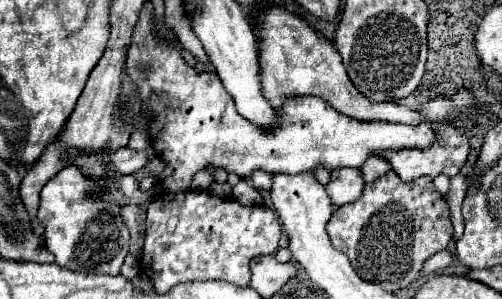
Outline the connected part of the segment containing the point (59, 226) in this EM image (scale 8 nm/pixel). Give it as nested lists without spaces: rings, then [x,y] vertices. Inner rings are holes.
[[[76,167],[62,169],[50,179],[40,193],[38,221],[44,225],[44,243],[54,253],[56,263],[68,269],[80,269],[86,273],[120,273],[124,257],[128,255],[130,233],[120,215],[118,203],[102,201],[90,195],[98,181],[86,179]],[[94,267],[94,269],[84,269]]]

